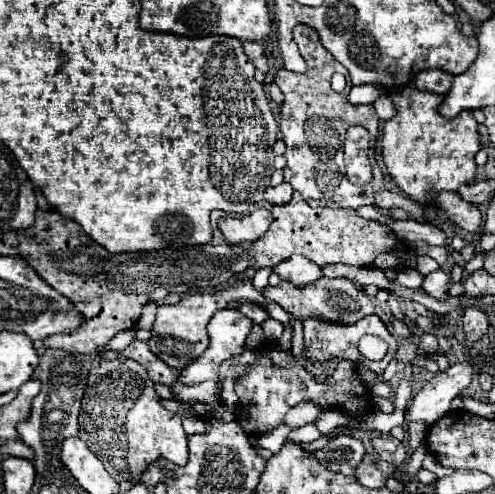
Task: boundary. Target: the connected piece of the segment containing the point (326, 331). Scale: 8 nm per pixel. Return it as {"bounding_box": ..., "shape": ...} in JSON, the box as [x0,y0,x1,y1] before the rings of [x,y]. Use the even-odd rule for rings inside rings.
{"bounding_box":[303,315,397,373],"shape":[[[369,315],[367,319],[361,319],[359,323],[355,323],[355,325],[351,325],[351,327],[345,327],[345,325],[331,325],[331,323],[323,323],[323,321],[317,321],[317,319],[309,319],[307,323],[303,323],[303,331],[305,331],[305,357],[307,359],[311,359],[311,363],[315,365],[315,367],[321,367],[325,361],[329,361],[329,359],[349,359],[349,361],[355,361],[355,363],[361,363],[361,365],[365,365],[365,367],[369,367],[371,371],[375,371],[375,373],[383,373],[385,371],[385,367],[389,365],[389,361],[395,357],[395,349],[397,349],[397,341],[393,339],[393,335],[387,331],[387,327],[385,327],[385,323],[377,317],[377,315]],[[363,335],[377,335],[377,337],[381,337],[383,341],[387,341],[389,343],[389,351],[387,351],[387,355],[385,355],[385,359],[383,361],[369,361],[369,359],[365,359],[359,351],[357,351],[357,343],[359,343],[359,339],[363,337]]]}

